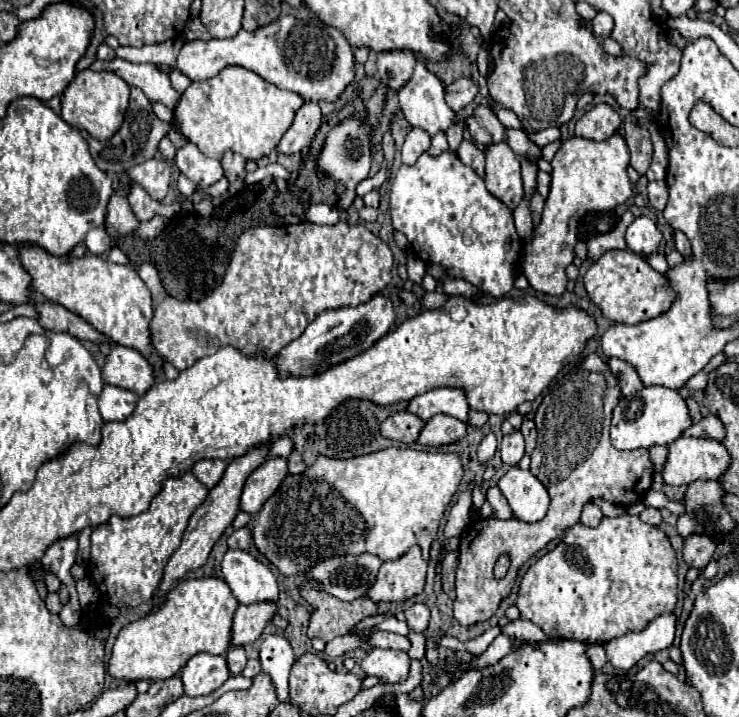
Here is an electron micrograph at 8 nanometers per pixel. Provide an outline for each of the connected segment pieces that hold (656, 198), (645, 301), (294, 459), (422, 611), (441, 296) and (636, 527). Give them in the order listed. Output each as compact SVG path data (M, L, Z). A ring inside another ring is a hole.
M664 180L648 184L648 200L658 210L662 210L666 206L666 202L668 202L668 186L666 186Z
M608 250L602 258L598 258L592 268L584 276L584 286L588 298L594 306L600 308L602 316L612 322L638 324L650 318L656 318L674 300L674 290L668 280L650 268L646 258L630 252L630 250Z
M294 450L294 452L288 456L288 472L290 472L290 474L302 474L304 470L306 470L306 466L304 466L300 454Z
M416 602L412 604L410 608L404 610L406 614L406 622L410 626L412 632L424 632L428 628L428 622L430 622L430 610L426 604L422 602Z
M426 292L422 298L422 308L424 310L438 310L444 302L446 302L446 294L444 292Z
M638 516L604 518L600 526L590 528L582 522L568 528L562 544L544 554L528 568L520 582L516 606L520 618L540 626L548 636L580 640L588 644L604 644L632 630L642 630L660 614L672 612L678 602L678 560L668 536L656 526L644 524Z

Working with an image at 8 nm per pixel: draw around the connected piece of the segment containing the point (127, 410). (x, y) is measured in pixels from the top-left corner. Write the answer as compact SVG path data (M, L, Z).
M104 384L98 406L104 422L122 422L130 418L130 414L136 408L136 402L138 402L138 396L134 392Z

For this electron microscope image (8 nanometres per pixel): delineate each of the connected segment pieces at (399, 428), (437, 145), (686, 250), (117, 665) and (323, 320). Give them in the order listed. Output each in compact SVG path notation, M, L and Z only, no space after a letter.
M398 412L392 418L382 422L380 432L382 432L384 438L412 444L412 442L418 440L422 428L424 428L424 422L418 416L408 414L408 412Z
M439 132L432 138L428 152L433 156L439 156L448 149L447 139L443 132Z
M674 230L674 246L676 246L676 250L678 250L682 256L690 258L690 242L688 242L688 238L686 238L682 232L678 232L678 230Z
M216 576L182 580L160 608L120 630L110 658L110 674L128 682L166 680L198 652L226 654L232 650L232 618L238 608L230 586Z
M376 294L368 302L354 306L354 308L344 306L344 308L336 308L336 310L326 310L304 330L304 334L298 340L290 342L288 346L284 346L278 352L276 366L282 376L288 376L288 374L306 376L306 374L322 372L334 364L340 364L360 352L368 350L376 340L380 340L386 332L390 332L394 322L396 322L394 304L390 298L386 298L382 294Z

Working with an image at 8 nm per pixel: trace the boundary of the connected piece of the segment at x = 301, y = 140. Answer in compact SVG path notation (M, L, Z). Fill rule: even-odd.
M306 102L298 112L288 128L288 132L282 136L276 152L278 154L300 154L304 148L310 146L316 130L320 128L322 116L320 116L320 106L316 102Z

